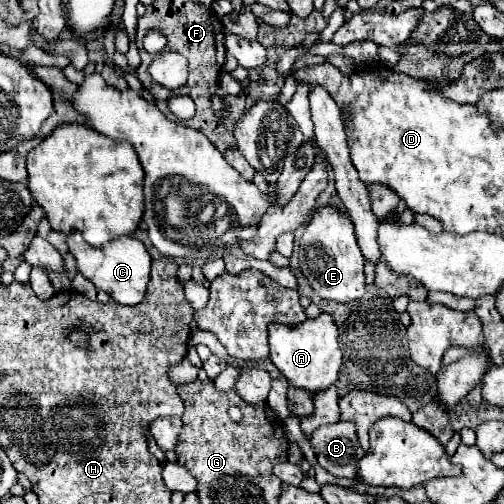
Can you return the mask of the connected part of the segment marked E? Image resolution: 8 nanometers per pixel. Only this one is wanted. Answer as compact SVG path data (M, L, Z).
M336 206L320 208L306 224L304 234L298 242L298 258L302 274L308 278L312 290L320 298L334 302L352 302L366 292L364 256L356 244L352 222L344 214L340 214Z

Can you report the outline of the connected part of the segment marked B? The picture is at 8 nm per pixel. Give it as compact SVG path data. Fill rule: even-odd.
M350 422L320 426L310 438L316 460L336 478L356 478L356 464L364 454Z

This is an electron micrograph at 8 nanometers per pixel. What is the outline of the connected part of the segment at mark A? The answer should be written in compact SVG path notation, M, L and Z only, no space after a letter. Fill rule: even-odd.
M322 312L318 318L308 318L300 324L268 324L270 332L270 360L296 388L318 392L336 384L342 370L342 350L338 346L338 326L330 314Z

